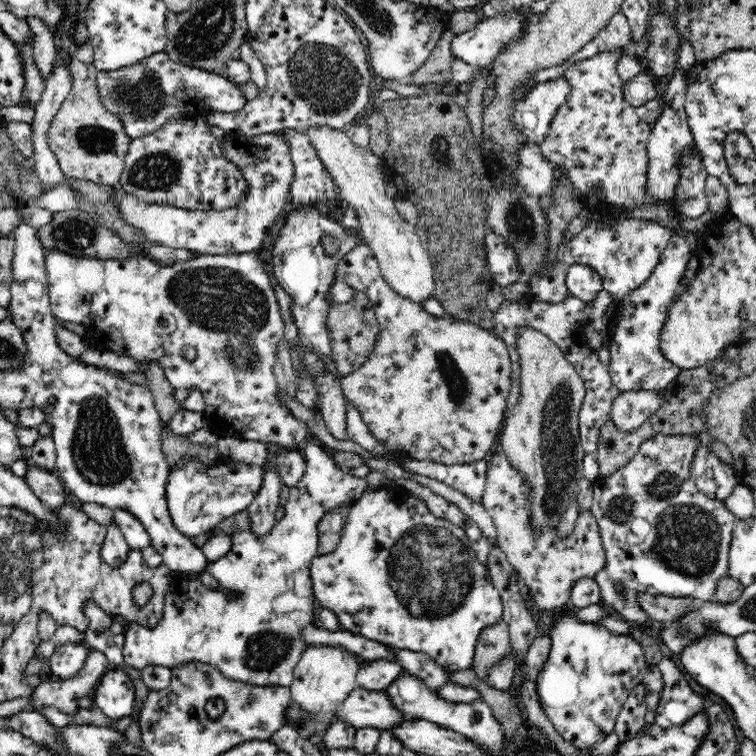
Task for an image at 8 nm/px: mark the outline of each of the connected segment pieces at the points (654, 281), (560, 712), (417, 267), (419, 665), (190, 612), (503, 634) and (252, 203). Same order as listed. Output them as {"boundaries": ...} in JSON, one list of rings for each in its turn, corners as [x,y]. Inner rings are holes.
{"boundaries":[[[[674,230],[659,263],[654,267],[650,278],[631,294],[624,297],[620,304],[621,316],[609,339],[610,362],[607,367],[614,386],[621,391],[664,390],[682,369],[674,366],[660,349],[660,333],[670,314],[670,308],[678,300],[682,291],[681,282],[692,251],[683,231]]],[[[569,608],[566,614],[552,620],[547,632],[551,640],[548,660],[538,673],[535,685],[542,710],[552,721],[554,729],[578,749],[588,749],[615,732],[615,722],[622,705],[633,688],[643,682],[650,664],[644,657],[642,645],[632,635],[614,634],[602,623],[578,621],[572,611],[573,609]]],[[[308,127],[305,130],[305,133],[311,140],[313,147],[317,150],[318,156],[321,158],[321,161],[327,168],[329,175],[332,177],[332,179],[334,179],[334,184],[338,188],[337,192],[339,192],[339,196],[343,202],[343,205],[345,207],[350,206],[354,208],[354,210],[357,210],[356,215],[358,215],[358,219],[360,219],[360,230],[361,230],[359,234],[359,236],[361,236],[361,238],[359,238],[360,242],[363,242],[364,244],[368,245],[370,249],[374,251],[374,257],[376,257],[378,265],[380,265],[380,272],[382,274],[382,277],[386,279],[386,283],[399,296],[407,298],[407,300],[410,300],[415,304],[422,304],[424,301],[434,296],[436,284],[434,283],[433,266],[431,265],[431,260],[429,259],[428,251],[426,251],[426,248],[422,246],[422,242],[420,242],[420,238],[418,238],[418,234],[416,234],[415,226],[412,226],[412,224],[410,224],[407,220],[404,220],[404,218],[400,216],[400,213],[398,213],[398,209],[396,209],[396,205],[394,205],[394,200],[391,197],[388,197],[388,194],[386,193],[386,185],[388,183],[388,178],[385,176],[385,173],[383,172],[385,168],[384,158],[382,156],[375,155],[369,148],[364,150],[362,149],[362,147],[354,145],[354,141],[352,141],[352,139],[350,139],[350,137],[346,135],[346,131],[342,129],[332,129],[330,127]]],[[[395,649],[395,658],[404,672],[416,675],[433,691],[442,688],[449,680],[449,672],[424,652]]],[[[307,440],[305,446],[301,451],[301,458],[305,461],[304,476],[302,480],[296,484],[296,486],[290,487],[289,498],[284,506],[285,513],[283,517],[275,522],[273,529],[263,537],[252,533],[252,531],[240,531],[236,534],[232,534],[232,546],[226,556],[218,558],[216,562],[208,562],[206,565],[206,572],[211,574],[218,580],[219,587],[217,589],[207,588],[202,584],[199,579],[191,579],[184,576],[175,576],[164,595],[164,614],[163,618],[154,626],[150,628],[148,626],[142,626],[141,624],[131,623],[130,628],[124,633],[125,641],[121,646],[123,654],[123,666],[131,666],[132,668],[138,668],[140,671],[146,666],[165,666],[166,668],[178,668],[178,666],[184,666],[188,662],[203,662],[204,664],[212,665],[218,669],[220,673],[226,675],[228,679],[234,679],[234,681],[240,681],[256,686],[290,686],[294,676],[294,669],[297,662],[300,660],[302,653],[308,647],[308,644],[302,639],[302,630],[306,626],[313,624],[314,615],[318,610],[319,606],[316,602],[314,593],[312,592],[312,581],[310,581],[310,564],[319,556],[318,555],[318,544],[319,544],[319,522],[320,519],[328,512],[341,506],[342,504],[348,503],[352,506],[359,498],[362,498],[364,491],[367,490],[367,480],[365,478],[354,477],[348,473],[342,471],[342,466],[335,463],[335,460],[325,447],[316,445],[314,441]]],[[[502,618],[495,625],[481,630],[475,646],[473,665],[470,669],[484,682],[492,666],[496,666],[502,658],[513,655],[514,649],[510,641],[508,623]]],[[[273,133],[259,134],[258,136],[244,136],[233,134],[224,141],[219,142],[224,156],[235,164],[242,172],[248,185],[245,197],[241,203],[232,208],[224,210],[186,210],[177,206],[168,206],[167,204],[148,204],[138,197],[122,189],[118,184],[114,191],[114,201],[128,225],[140,230],[145,244],[156,244],[172,248],[185,248],[202,254],[229,255],[238,253],[247,253],[258,250],[266,236],[270,234],[272,226],[276,224],[282,214],[289,212],[289,192],[291,182],[295,173],[293,160],[290,154],[290,147],[283,137],[276,136]]]]}

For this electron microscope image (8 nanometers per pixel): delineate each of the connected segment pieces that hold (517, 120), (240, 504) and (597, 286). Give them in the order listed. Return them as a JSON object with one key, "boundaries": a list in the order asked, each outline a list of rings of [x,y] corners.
{"boundaries":[[[[556,78],[529,86],[520,100],[513,102],[513,125],[521,132],[525,143],[538,147],[548,134],[556,110],[570,98],[570,83]]],[[[182,458],[169,472],[165,486],[168,510],[174,526],[182,534],[190,538],[212,530],[214,526],[220,524],[225,518],[241,510],[247,510],[256,494],[258,494],[262,481],[263,467],[261,466],[238,463],[238,461],[230,461],[224,458],[218,460],[215,464],[204,465],[198,459]]],[[[573,264],[566,276],[566,287],[572,297],[590,303],[604,290],[602,278],[591,266]]]]}

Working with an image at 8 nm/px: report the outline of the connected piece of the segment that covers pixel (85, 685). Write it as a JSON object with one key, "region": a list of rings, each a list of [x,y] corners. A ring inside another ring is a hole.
{"region":[[[91,649],[83,667],[72,678],[60,682],[39,682],[30,698],[30,708],[36,711],[41,706],[53,706],[64,714],[78,714],[78,700],[89,697],[102,675],[110,669],[109,659],[99,650]]]}

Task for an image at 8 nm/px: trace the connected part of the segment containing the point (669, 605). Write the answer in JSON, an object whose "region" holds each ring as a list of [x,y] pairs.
{"region":[[[640,593],[637,599],[649,618],[665,624],[679,620],[692,611],[692,598],[672,598],[664,595],[654,596],[650,593]]]}

